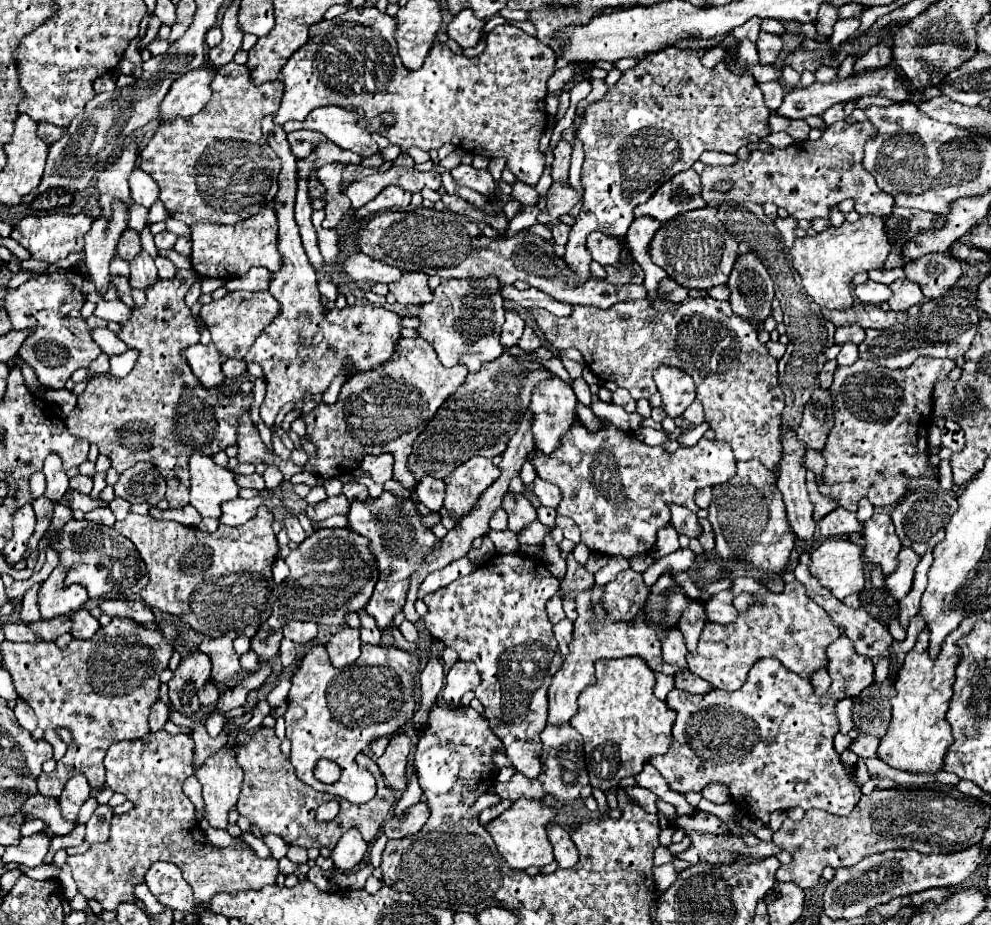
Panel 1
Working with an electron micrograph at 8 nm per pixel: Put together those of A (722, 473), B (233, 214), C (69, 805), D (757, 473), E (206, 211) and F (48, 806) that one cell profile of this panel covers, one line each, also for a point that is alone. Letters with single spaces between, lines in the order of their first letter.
A
B E
C
D
F

